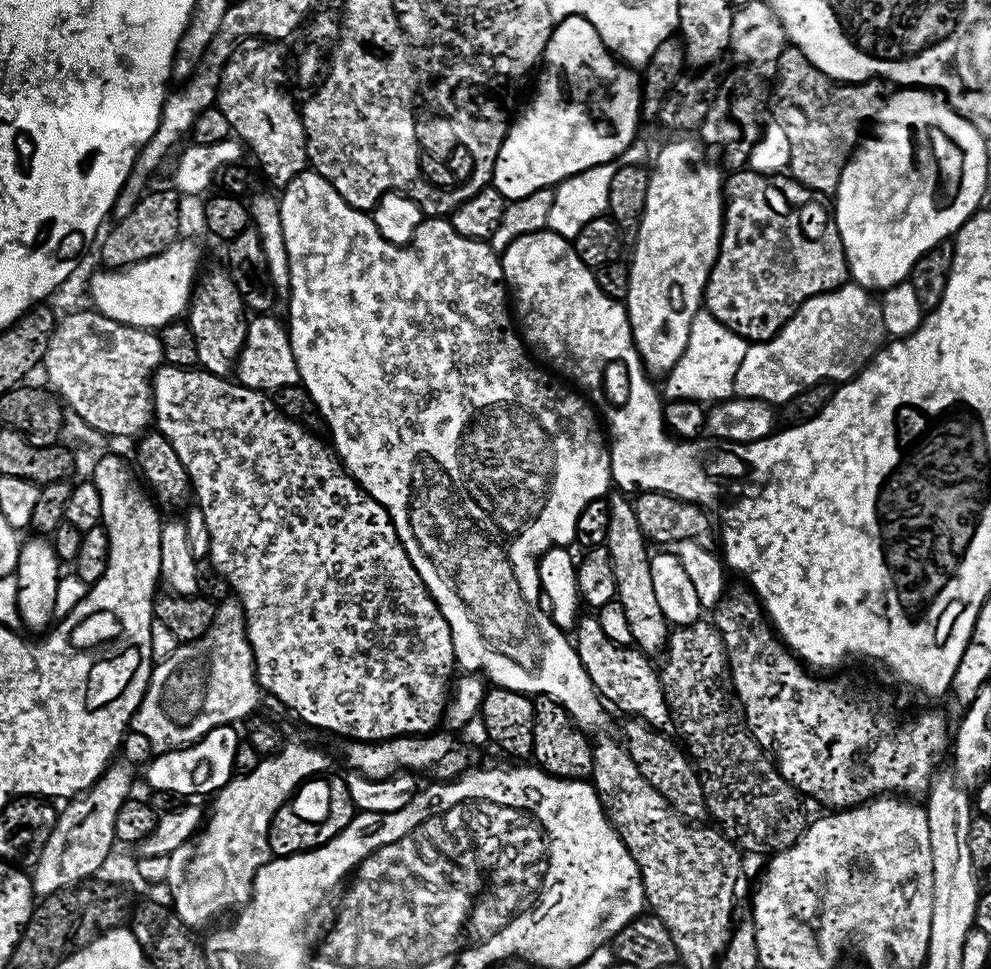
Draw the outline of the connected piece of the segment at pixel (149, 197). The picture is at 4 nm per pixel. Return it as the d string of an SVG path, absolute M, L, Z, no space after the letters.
M171 187L164 188L161 192L148 192L141 195L130 214L119 217L116 225L103 233L100 244L100 260L105 269L123 269L131 264L150 259L151 256L166 250L173 240L181 235L180 231L180 201Z

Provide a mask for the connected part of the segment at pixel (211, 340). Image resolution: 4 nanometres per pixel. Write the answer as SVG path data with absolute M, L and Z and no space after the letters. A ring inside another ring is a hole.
M230 271L201 275L186 313L186 323L197 343L197 365L215 376L231 377L244 348L249 321L249 313Z

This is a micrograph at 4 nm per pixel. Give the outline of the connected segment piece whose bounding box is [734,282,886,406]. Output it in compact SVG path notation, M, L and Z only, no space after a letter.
M855 282L847 283L799 301L796 311L776 335L749 343L746 358L742 358L734 378L737 397L783 406L811 384L843 382L864 369L886 343L883 310L881 301L872 297L875 295L869 289Z

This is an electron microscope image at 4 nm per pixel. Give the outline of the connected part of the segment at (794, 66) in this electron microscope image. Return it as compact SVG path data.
M785 47L778 61L780 67L780 100L784 103L782 123L786 126L786 138L790 141L790 158L787 171L793 180L815 192L835 193L844 164L852 155L865 131L864 123L875 121L880 107L887 102L890 88L880 78L869 78L859 82L834 80L826 75L806 56L800 48Z

